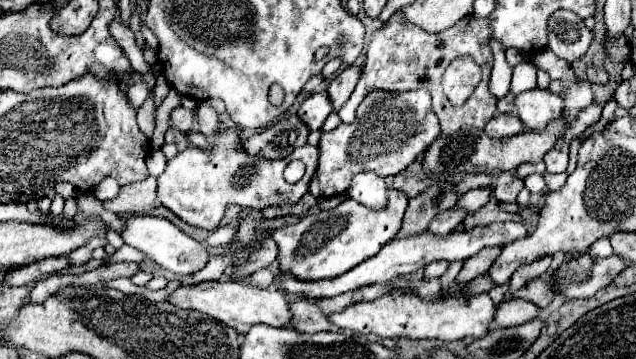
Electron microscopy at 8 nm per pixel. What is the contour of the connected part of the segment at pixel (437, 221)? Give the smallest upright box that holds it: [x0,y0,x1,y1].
[428,210,464,236]

